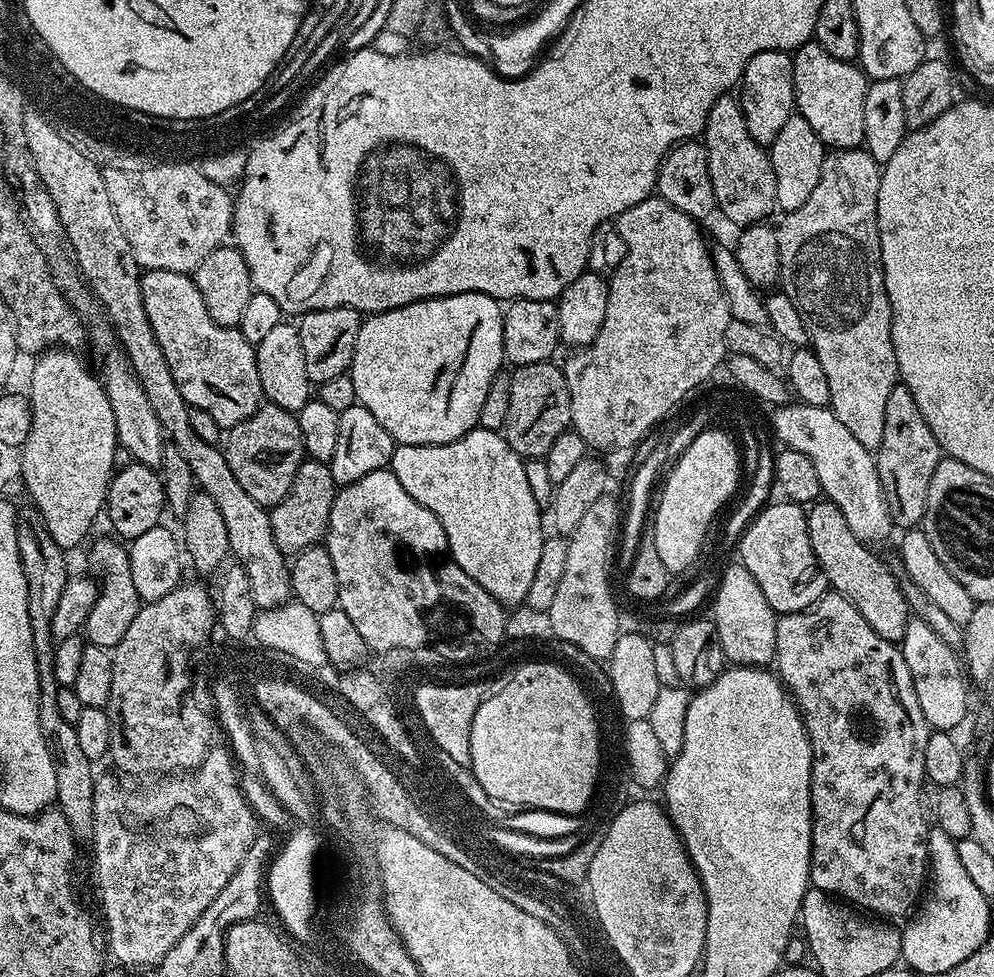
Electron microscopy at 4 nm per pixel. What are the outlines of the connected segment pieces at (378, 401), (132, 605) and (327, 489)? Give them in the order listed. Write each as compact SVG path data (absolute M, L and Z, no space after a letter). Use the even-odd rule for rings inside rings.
M467 292L453 296L439 296L433 300L419 300L410 302L410 306L398 306L394 310L369 315L358 330L358 342L354 346L354 358L350 369L358 403L366 406L366 410L370 410L370 414L374 414L378 422L382 422L382 430L386 430L386 434L390 434L397 444L445 444L462 438L479 425L482 402L486 402L486 390L490 390L497 372L501 371L505 363L504 347L502 346L503 325L504 314L501 301L481 292Z
M111 539L91 541L93 562L108 565L104 568L104 577L99 577L94 608L90 610L90 618L86 618L82 632L87 643L115 650L118 642L122 642L122 634L126 634L130 622L134 622L142 601L138 590L134 590L134 574L130 574L127 547L119 539Z
M305 458L300 464L298 474L294 474L294 482L275 508L271 509L274 542L285 554L295 554L306 550L310 546L321 543L328 535L330 510L334 506L338 486L323 460L310 460Z

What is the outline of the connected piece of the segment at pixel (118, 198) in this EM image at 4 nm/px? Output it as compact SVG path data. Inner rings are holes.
M111 167L103 169L106 182L106 194L114 206L114 214L130 242L130 250L141 269L170 270L191 274L195 272L198 262L210 254L210 250L221 247L227 241L224 234L227 230L229 215L228 197L213 187L203 176L197 175L192 168L186 167L149 167L140 170L120 170Z

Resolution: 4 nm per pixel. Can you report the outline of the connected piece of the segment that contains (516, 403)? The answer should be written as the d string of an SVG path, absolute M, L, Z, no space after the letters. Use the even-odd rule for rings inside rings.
M559 363L521 364L512 372L510 407L502 435L521 458L538 460L547 456L554 441L569 431L571 422L570 394Z

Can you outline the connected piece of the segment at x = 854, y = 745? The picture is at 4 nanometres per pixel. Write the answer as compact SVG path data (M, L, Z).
M825 594L817 604L810 605L806 610L785 612L777 619L774 668L784 687L791 692L792 699L800 707L804 725L812 740L811 887L828 892L829 895L880 918L907 917L921 898L922 889L926 884L926 873L929 871L927 840L930 824L929 821L928 823L924 821L926 804L920 801L920 791L926 788L924 763L926 762L926 742L930 729L926 718L922 718L922 706L918 706L918 694L914 694L914 682L910 678L910 670L906 670L906 662L902 658L899 647L891 640L878 638L878 634L874 634L870 622L866 622L866 618L862 618L862 614L858 614L858 610L854 610L850 601L835 594Z

